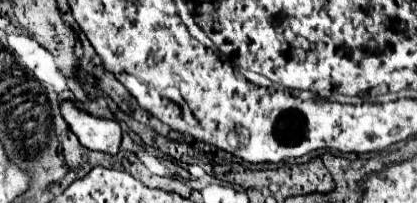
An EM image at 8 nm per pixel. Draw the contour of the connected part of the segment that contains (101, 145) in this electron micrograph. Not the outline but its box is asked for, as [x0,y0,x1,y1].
[61,99,121,153]

